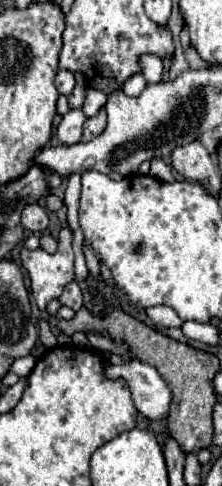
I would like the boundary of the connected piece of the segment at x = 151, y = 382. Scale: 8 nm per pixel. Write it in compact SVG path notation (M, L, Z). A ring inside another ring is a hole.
M124 360L122 364L104 362L104 376L108 380L124 380L132 392L132 400L146 418L160 420L170 410L170 388L158 374L158 370L140 360Z

